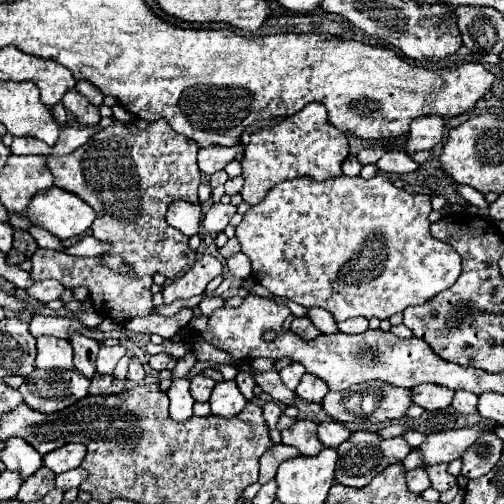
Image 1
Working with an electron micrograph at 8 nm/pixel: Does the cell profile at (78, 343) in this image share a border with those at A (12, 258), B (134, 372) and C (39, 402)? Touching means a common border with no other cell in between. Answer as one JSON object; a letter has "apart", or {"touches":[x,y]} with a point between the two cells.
{"A":"apart","B":"apart","C":{"touches":[83,374]}}

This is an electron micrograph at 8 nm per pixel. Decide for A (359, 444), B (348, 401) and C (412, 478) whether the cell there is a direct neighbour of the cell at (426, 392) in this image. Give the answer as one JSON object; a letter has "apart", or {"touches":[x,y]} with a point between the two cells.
{"A":"apart","B":{"touches":[412,397]},"C":"apart"}

